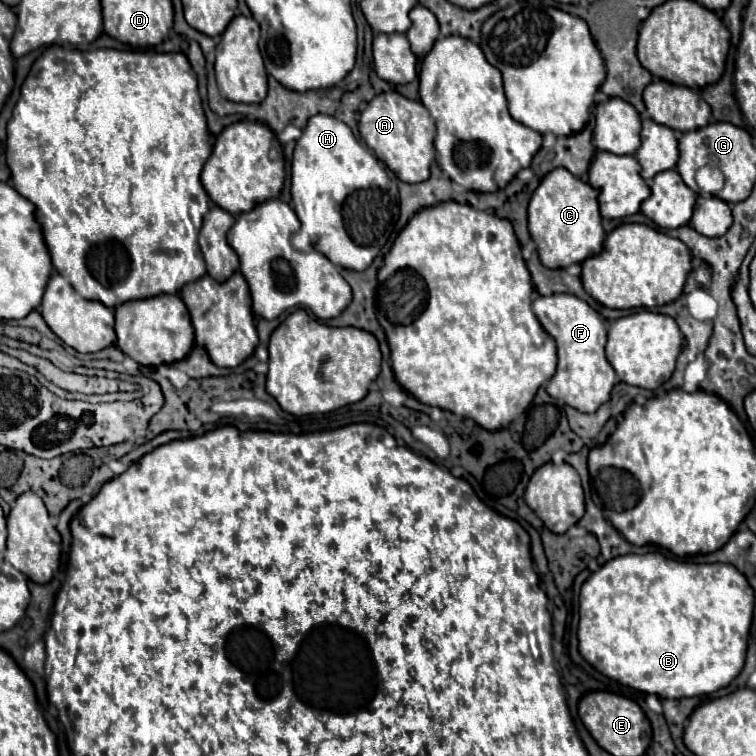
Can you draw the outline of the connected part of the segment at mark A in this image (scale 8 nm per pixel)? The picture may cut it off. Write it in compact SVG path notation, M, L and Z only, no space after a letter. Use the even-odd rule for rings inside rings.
M397 91L375 95L361 113L359 133L377 159L381 159L401 181L421 183L429 179L429 169L435 159L435 125L421 101L411 101Z

